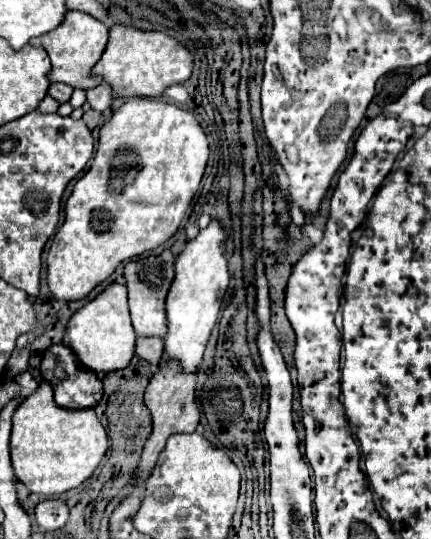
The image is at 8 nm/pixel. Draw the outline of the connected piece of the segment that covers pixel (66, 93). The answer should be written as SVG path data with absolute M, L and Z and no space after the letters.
M52 83L48 87L48 93L46 95L54 97L58 103L66 103L70 99L70 95L72 95L72 87L68 87L64 83Z

